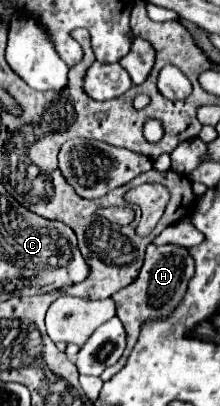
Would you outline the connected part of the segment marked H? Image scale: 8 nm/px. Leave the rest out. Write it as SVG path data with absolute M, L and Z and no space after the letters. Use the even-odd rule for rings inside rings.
M154 243L148 245L146 259L144 259L144 265L142 265L138 279L132 285L120 289L112 297L116 301L116 317L124 323L126 333L128 333L128 347L126 347L122 359L116 365L106 368L106 371L102 373L104 381L108 381L112 375L116 375L126 365L126 359L128 359L134 343L138 341L142 325L148 321L166 319L180 305L180 299L184 299L184 291L188 289L188 281L192 279L192 275L194 275L194 259L188 255L186 247L154 245Z

